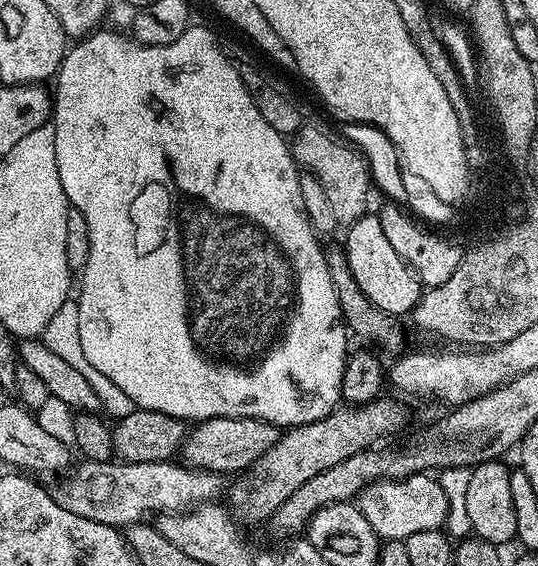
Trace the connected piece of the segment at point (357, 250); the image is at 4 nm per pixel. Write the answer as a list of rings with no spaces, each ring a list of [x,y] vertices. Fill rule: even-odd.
[[[367,215],[353,221],[345,233],[344,248],[348,267],[352,271],[352,279],[356,279],[360,286],[360,291],[364,291],[364,295],[368,295],[368,299],[376,307],[380,307],[380,311],[395,315],[413,314],[418,300],[422,298],[424,286],[406,261],[400,259],[400,255],[396,255],[392,243],[388,243],[378,216]]]

